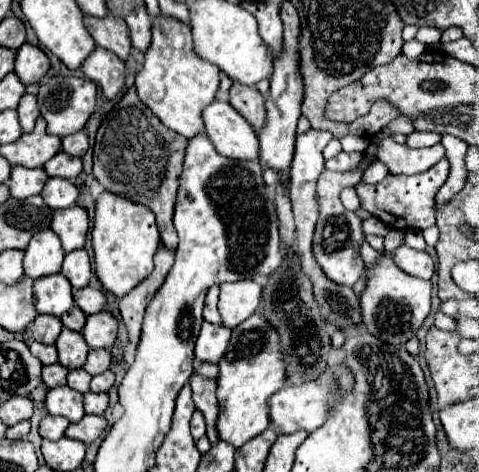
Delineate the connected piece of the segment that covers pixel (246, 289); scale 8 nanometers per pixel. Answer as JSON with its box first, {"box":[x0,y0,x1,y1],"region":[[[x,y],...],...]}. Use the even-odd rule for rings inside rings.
{"box":[219,279,261,327],"region":[[[251,279],[223,283],[219,295],[219,315],[225,327],[237,327],[241,321],[249,319],[261,305],[261,285]]]}

